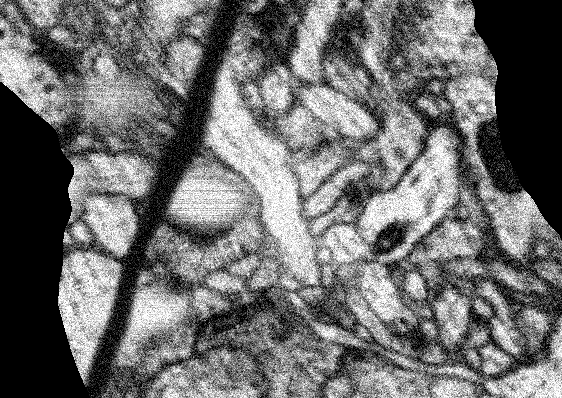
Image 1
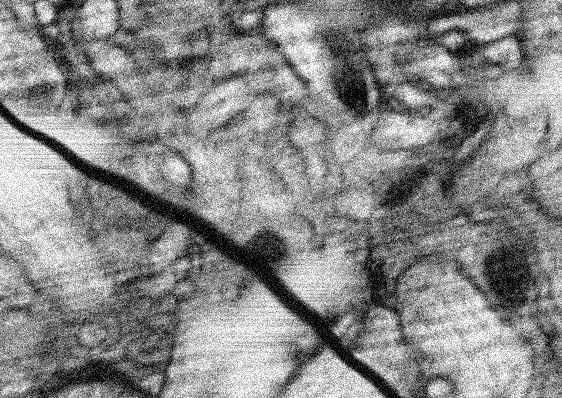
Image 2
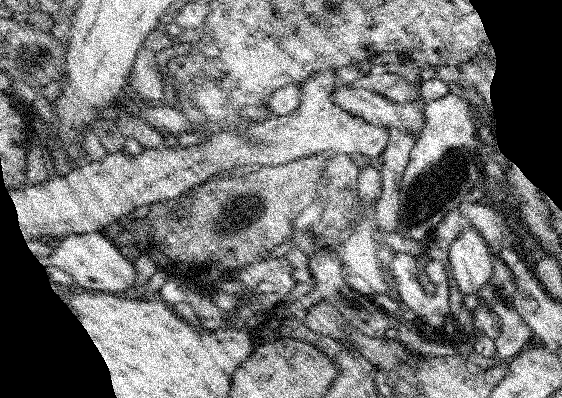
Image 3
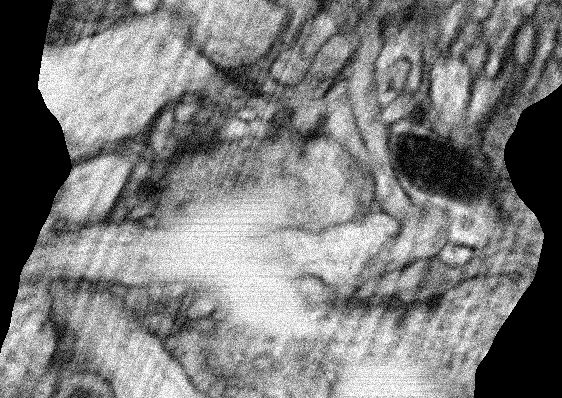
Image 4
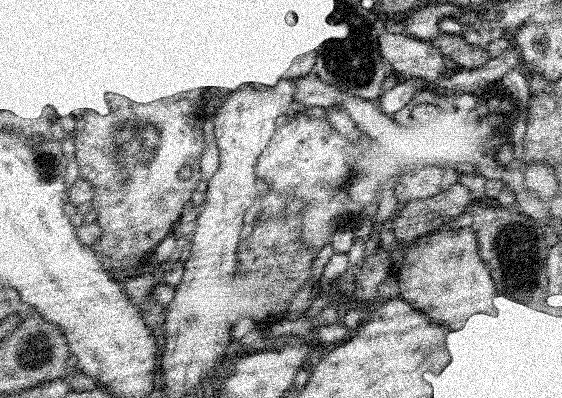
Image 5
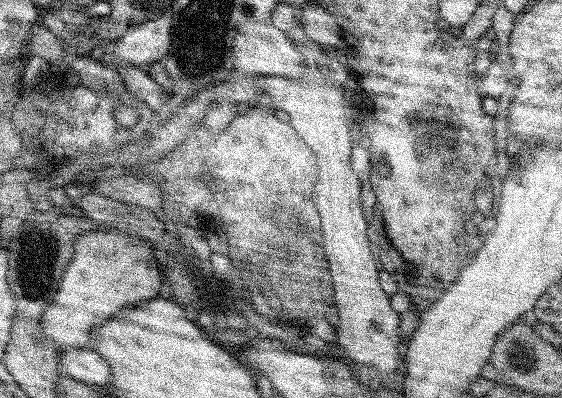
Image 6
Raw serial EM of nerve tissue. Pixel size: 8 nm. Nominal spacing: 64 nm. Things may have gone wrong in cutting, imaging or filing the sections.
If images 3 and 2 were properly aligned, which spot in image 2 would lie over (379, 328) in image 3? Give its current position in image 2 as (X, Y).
(435, 186)

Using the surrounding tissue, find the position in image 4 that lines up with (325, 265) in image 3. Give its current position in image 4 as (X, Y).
(307, 121)

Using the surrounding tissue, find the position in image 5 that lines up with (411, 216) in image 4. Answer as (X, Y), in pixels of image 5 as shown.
(297, 70)

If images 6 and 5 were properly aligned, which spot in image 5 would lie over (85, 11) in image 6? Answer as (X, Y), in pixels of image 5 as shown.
(466, 30)

